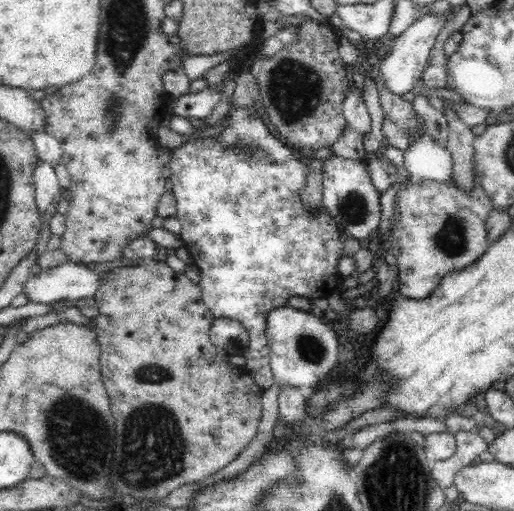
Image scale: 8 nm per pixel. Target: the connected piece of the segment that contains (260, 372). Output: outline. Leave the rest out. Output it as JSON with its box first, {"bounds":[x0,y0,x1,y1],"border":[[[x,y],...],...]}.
{"bounds":[168,107,348,391],"border":[[[232,107],[220,135],[186,139],[180,147],[170,149],[168,167],[178,203],[176,219],[182,225],[180,239],[192,253],[194,265],[200,269],[204,303],[216,319],[232,319],[246,329],[250,337],[246,369],[264,391],[272,391],[274,371],[266,339],[266,315],[272,309],[284,307],[288,297],[328,301],[332,293],[338,291],[338,281],[344,279],[338,273],[338,263],[342,257],[348,257],[344,251],[342,229],[324,207],[312,211],[304,205],[302,191],[308,185],[308,165],[302,163],[296,149],[290,149],[270,133],[256,107]]]}

